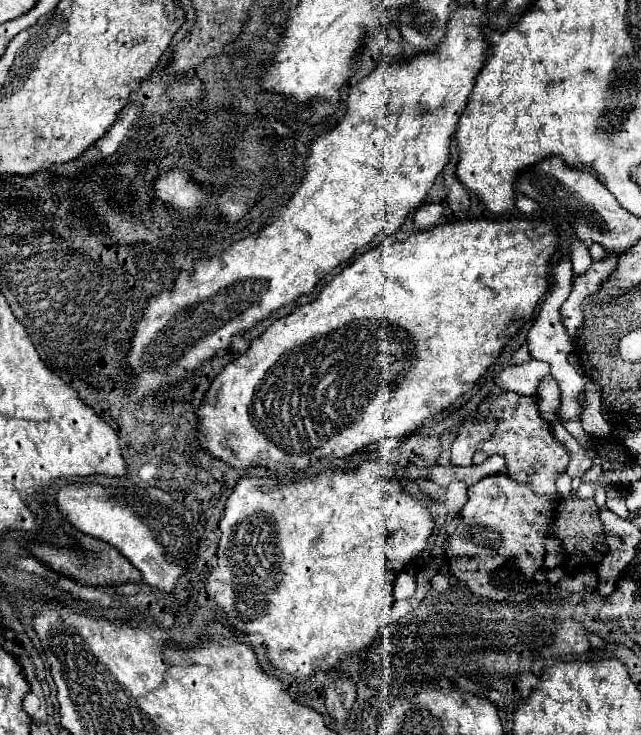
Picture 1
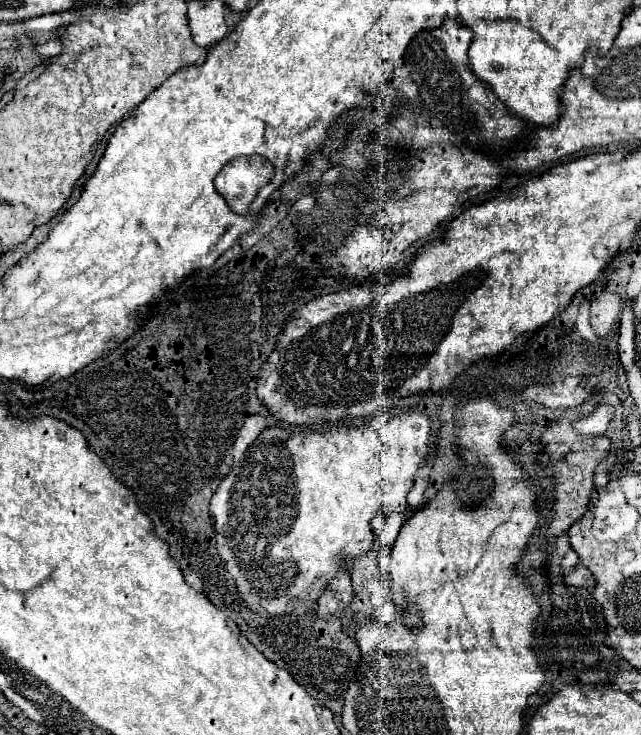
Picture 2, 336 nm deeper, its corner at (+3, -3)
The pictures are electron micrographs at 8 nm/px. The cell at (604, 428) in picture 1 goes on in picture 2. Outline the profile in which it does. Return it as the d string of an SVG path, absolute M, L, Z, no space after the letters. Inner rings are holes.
M581 564L575 566L569 574L565 574L563 576L563 582L565 584L571 584L571 586L585 586L589 590L595 588L595 578L593 578L591 570L589 568L581 568Z

